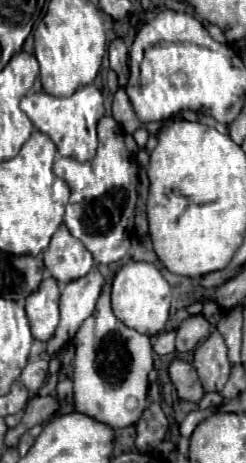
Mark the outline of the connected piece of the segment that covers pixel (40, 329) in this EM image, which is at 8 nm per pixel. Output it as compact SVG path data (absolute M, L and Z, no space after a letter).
M52 277L42 279L38 291L26 297L26 313L34 339L48 341L52 337L58 325L58 299L60 287Z

